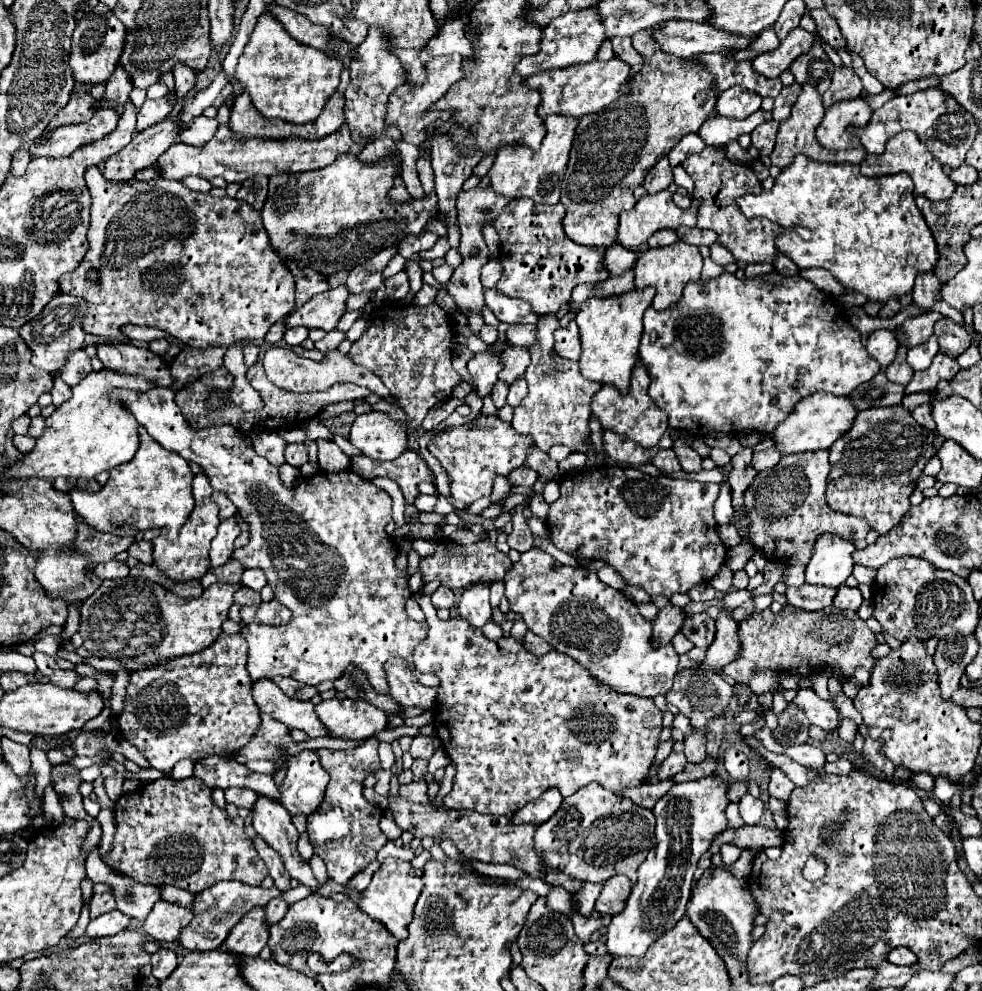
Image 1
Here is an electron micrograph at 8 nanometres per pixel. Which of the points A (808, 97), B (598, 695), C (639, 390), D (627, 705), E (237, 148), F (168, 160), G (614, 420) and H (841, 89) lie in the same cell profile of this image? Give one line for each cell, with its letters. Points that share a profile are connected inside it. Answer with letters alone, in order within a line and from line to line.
A
B D
C G
E F
H

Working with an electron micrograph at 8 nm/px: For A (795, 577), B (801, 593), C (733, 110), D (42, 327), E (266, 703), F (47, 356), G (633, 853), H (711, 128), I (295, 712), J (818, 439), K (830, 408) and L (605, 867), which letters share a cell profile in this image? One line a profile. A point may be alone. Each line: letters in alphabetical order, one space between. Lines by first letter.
A
B
C
D F
E I
G L
H
J K

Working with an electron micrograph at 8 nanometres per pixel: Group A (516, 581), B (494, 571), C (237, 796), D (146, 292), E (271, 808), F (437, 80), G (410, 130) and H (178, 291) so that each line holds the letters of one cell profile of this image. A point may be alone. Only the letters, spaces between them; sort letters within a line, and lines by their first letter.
A
B
C
D H
E
F G

